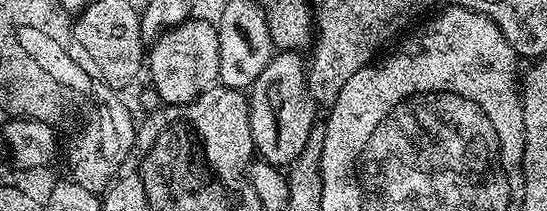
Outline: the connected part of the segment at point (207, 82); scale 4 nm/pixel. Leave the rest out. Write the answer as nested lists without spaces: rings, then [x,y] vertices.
[[[195,17],[172,26],[147,52],[147,74],[153,77],[151,86],[158,90],[162,103],[182,106],[195,100],[204,90],[210,90],[218,81],[219,36],[217,27]]]

